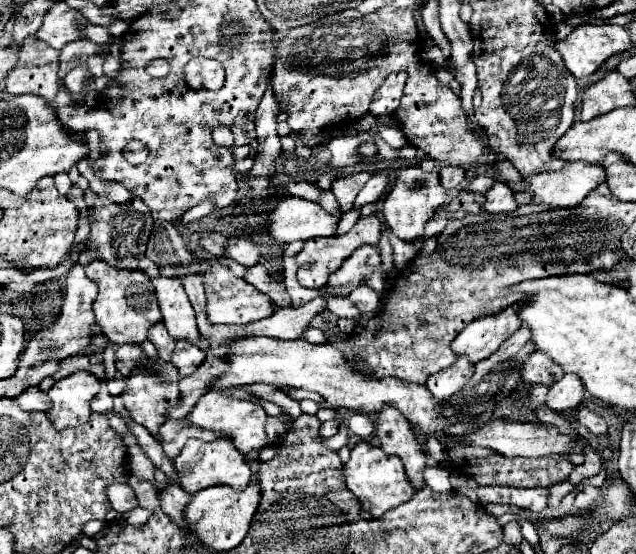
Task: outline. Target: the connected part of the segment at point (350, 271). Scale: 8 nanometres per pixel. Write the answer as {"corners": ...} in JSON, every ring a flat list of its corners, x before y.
{"corners":[[361,245,361,249,353,251,353,257,347,257,331,277,329,287,335,289,337,295,349,295,377,265,381,263,379,249,375,245]]}

